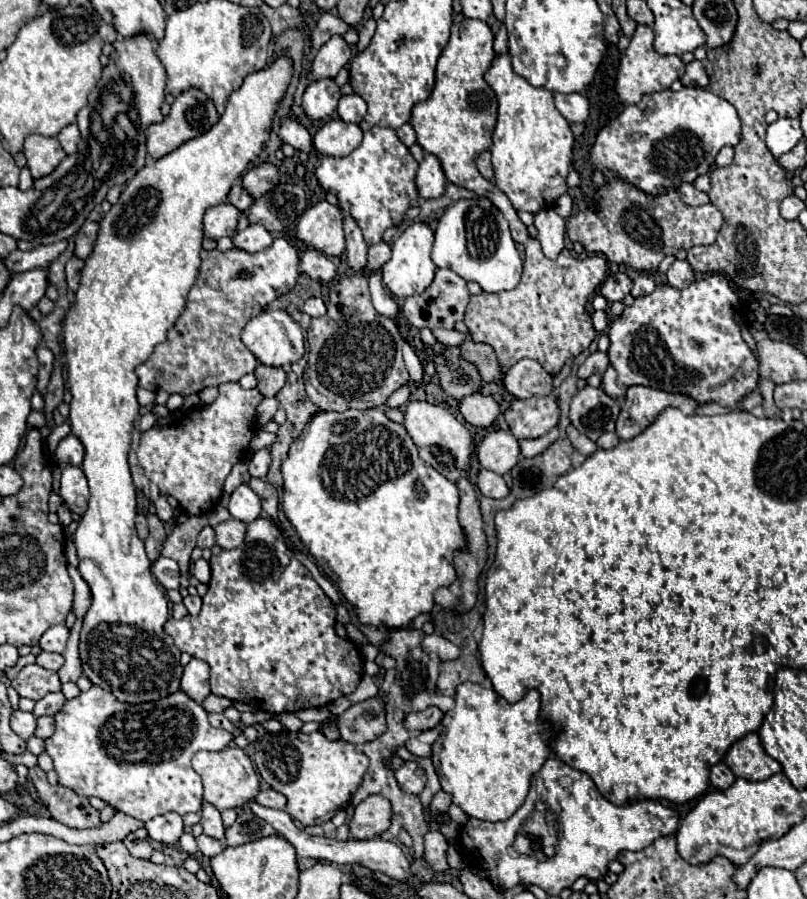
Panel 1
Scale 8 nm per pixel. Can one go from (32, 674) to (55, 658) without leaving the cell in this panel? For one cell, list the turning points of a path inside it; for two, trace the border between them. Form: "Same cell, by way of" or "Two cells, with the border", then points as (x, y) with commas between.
Two cells, with the border (36, 664), (39, 664), (41, 667), (44, 667), (45, 669), (50, 669), (51, 671), (57, 672)

